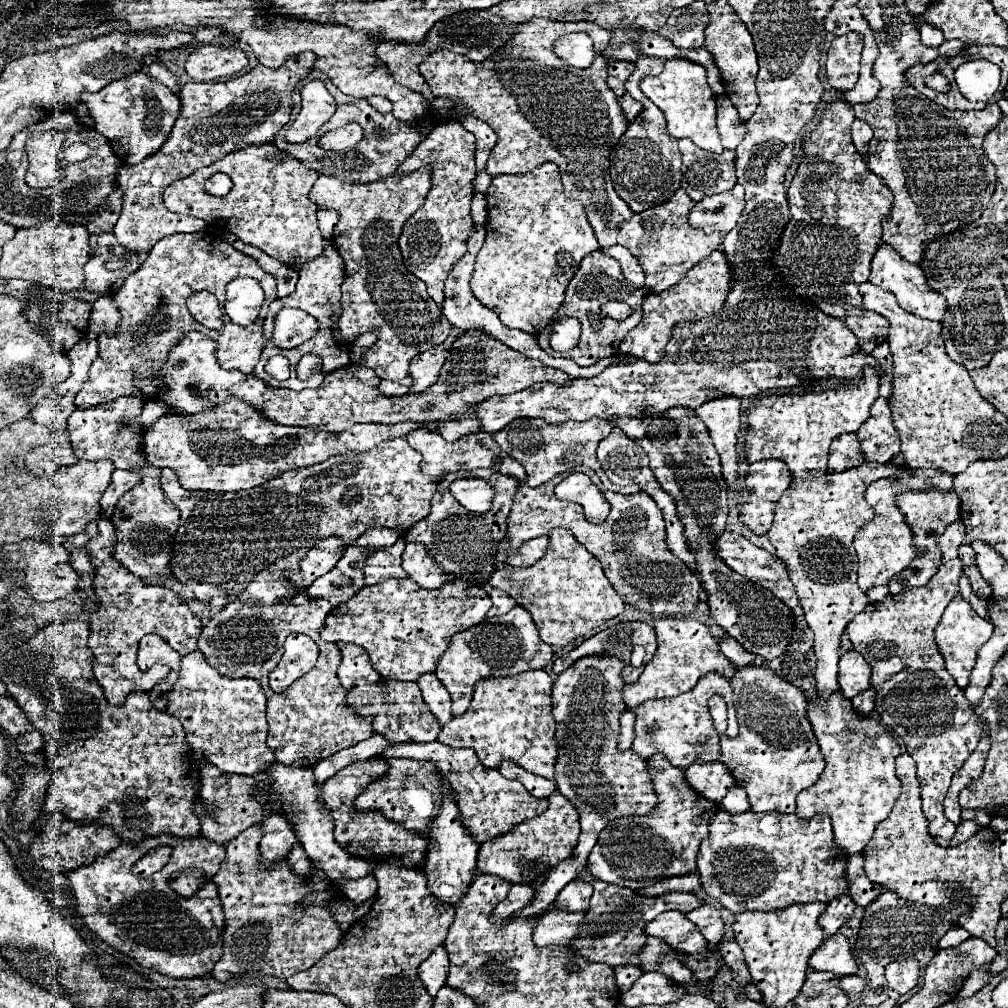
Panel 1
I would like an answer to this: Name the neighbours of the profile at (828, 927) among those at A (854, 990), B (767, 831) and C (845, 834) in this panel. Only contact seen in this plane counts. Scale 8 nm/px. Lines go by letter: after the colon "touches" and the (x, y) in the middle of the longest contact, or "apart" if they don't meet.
A: apart
B: touches (837, 896)
C: apart

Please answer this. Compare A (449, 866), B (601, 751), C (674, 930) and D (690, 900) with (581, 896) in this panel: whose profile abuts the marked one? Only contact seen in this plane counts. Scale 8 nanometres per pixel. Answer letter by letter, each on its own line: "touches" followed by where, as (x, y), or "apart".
A: apart
B: touches (562, 888)
C: apart
D: touches (592, 891)

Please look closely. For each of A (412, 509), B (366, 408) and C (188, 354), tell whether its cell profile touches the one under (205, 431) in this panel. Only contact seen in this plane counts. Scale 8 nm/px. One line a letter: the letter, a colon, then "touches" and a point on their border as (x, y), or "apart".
A: touches (207, 490)
B: touches (347, 428)
C: touches (214, 405)

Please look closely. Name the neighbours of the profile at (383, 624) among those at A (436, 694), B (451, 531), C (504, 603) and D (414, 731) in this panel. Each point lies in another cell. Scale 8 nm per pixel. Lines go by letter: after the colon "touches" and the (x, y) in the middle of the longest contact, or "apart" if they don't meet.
A: touches (422, 674)
B: touches (469, 581)
C: touches (490, 600)
D: touches (397, 679)

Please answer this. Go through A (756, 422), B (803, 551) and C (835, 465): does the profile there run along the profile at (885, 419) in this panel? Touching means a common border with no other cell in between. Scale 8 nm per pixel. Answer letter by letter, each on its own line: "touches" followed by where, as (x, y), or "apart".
A: touches (867, 416)
B: touches (878, 462)
C: touches (859, 447)

